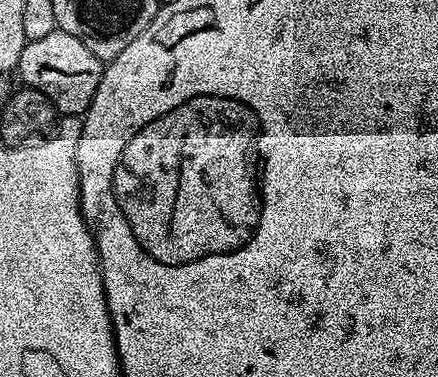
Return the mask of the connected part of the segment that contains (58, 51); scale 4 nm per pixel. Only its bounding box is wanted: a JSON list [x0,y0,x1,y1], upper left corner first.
[16,29,102,117]

